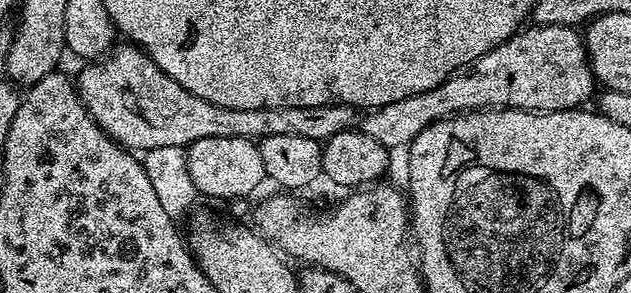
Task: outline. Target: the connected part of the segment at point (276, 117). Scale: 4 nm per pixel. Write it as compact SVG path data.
M137 45L117 46L107 55L89 62L80 71L80 79L75 80L80 100L86 110L104 133L116 140L121 147L133 152L143 153L150 149L166 149L167 147L188 148L194 141L202 141L202 137L242 137L259 141L265 135L283 133L293 137L310 137L326 140L334 137L334 133L353 130L358 123L357 108L345 103L327 103L326 105L290 105L289 107L267 107L266 109L230 109L226 105L218 105L216 101L206 101L178 85L176 76L168 75L158 69L143 47Z

